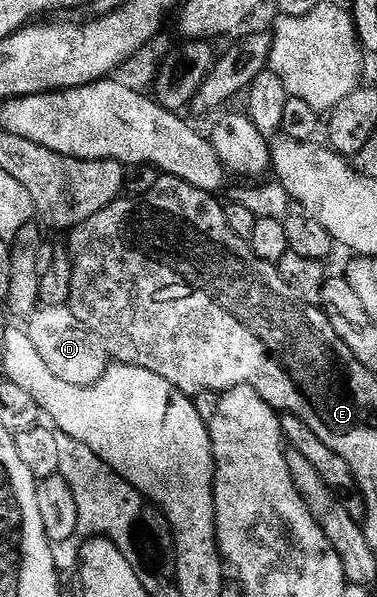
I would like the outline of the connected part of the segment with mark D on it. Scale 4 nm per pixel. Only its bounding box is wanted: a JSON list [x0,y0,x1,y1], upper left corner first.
[26,305,108,385]

